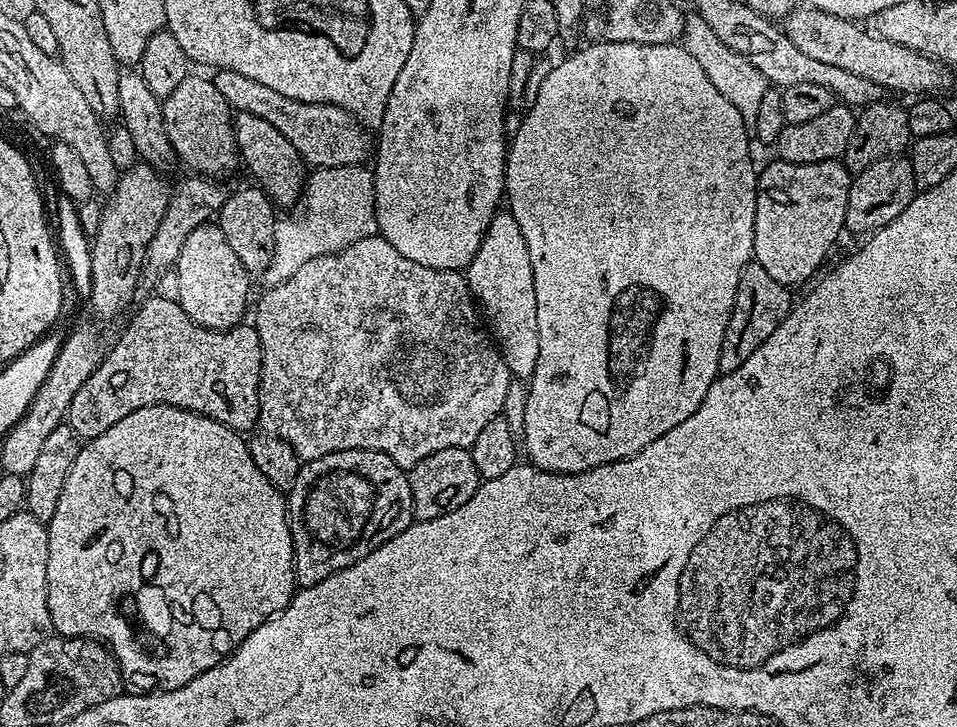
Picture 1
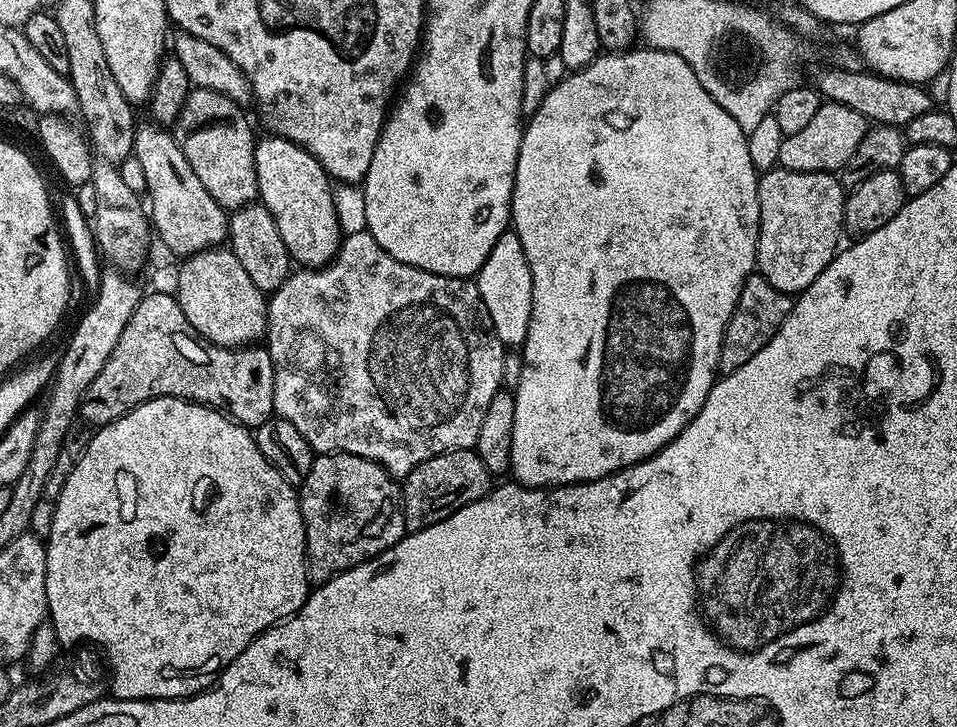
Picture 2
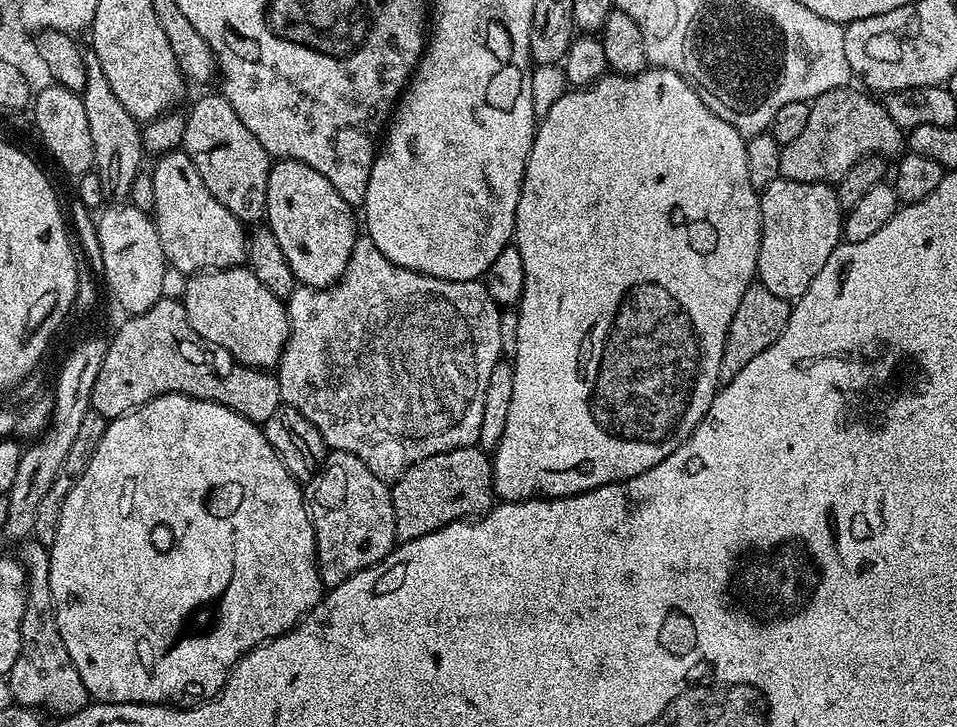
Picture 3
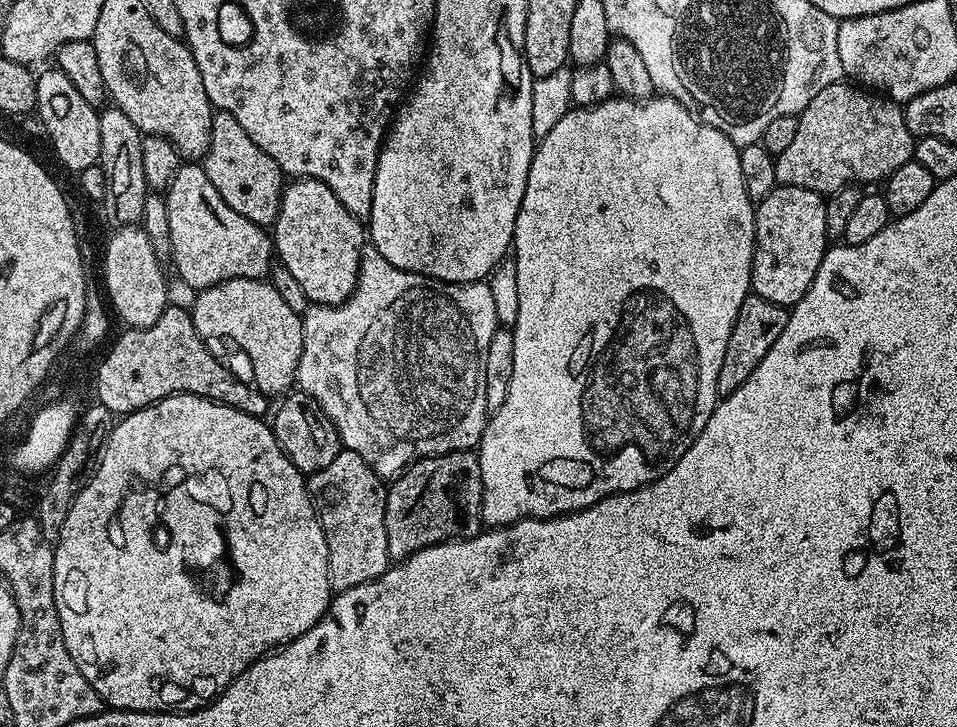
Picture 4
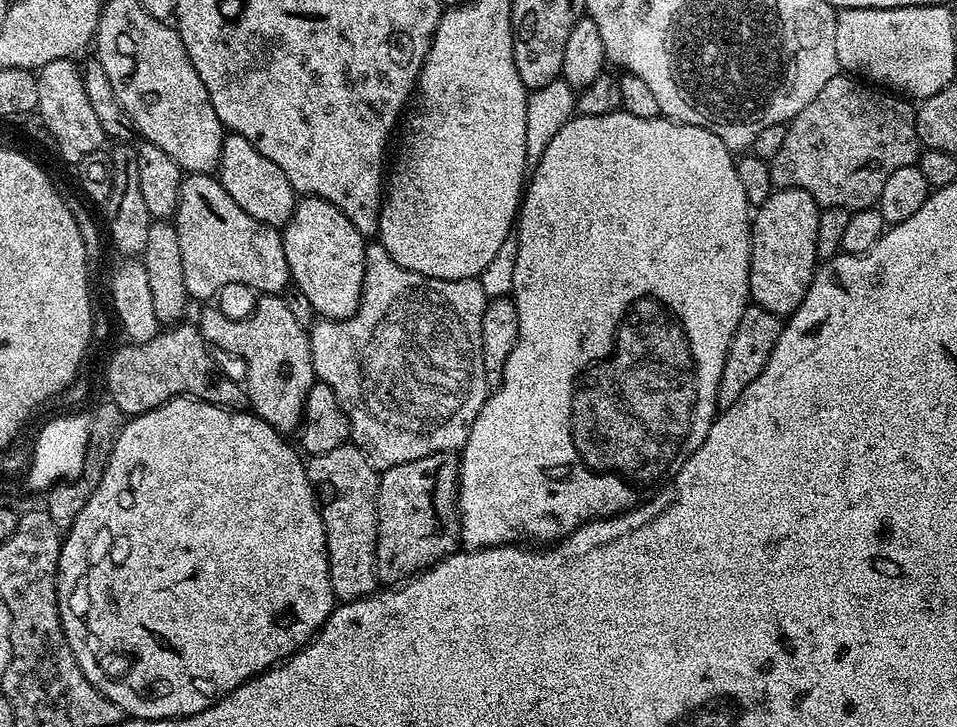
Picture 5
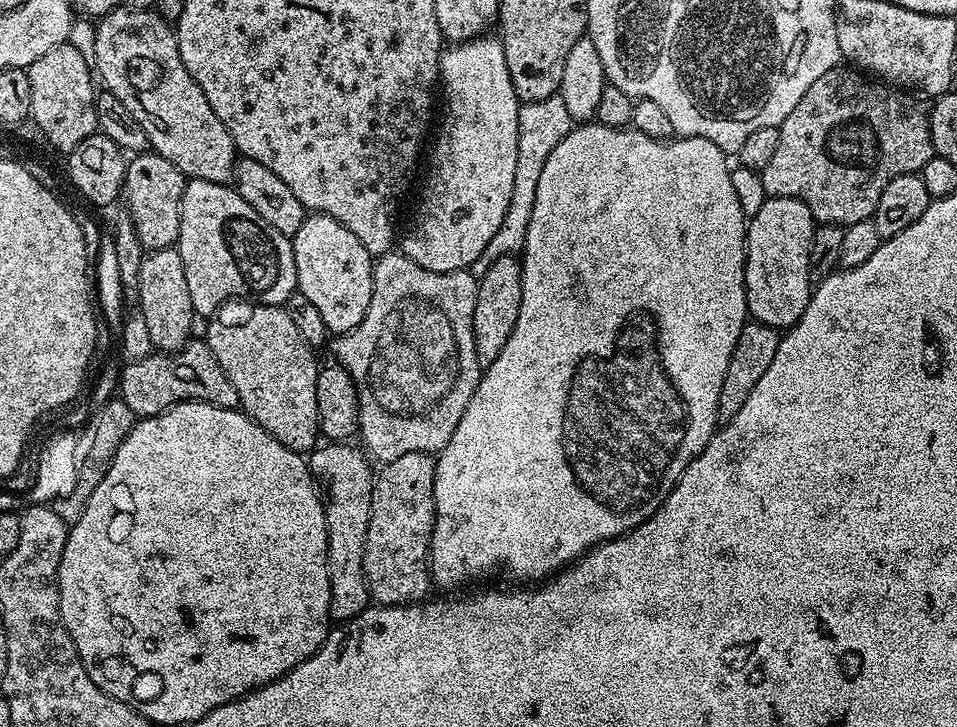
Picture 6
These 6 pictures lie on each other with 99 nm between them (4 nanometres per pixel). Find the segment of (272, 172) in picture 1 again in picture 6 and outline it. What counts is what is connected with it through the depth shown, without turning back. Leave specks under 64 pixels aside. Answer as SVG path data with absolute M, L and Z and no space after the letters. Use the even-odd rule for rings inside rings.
M305 215L298 234L291 236L294 262L296 263L296 287L299 295L310 298L310 303L322 314L329 333L343 334L354 330L366 318L366 310L372 297L372 265L374 258L338 222L329 216Z

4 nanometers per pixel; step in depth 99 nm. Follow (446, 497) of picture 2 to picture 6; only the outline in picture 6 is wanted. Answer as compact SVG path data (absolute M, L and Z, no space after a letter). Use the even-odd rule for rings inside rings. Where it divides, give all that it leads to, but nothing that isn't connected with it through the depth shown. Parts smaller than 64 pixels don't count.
M415 452L414 454L402 454L402 458L394 458L383 465L384 473L375 477L372 485L372 497L370 506L370 522L366 530L366 550L362 554L362 566L364 577L368 587L368 595L380 606L402 606L403 604L419 604L429 595L428 587L433 587L434 581L430 575L430 545L432 542L432 527L436 521L436 507L434 506L434 474L436 473L436 456L431 452Z

